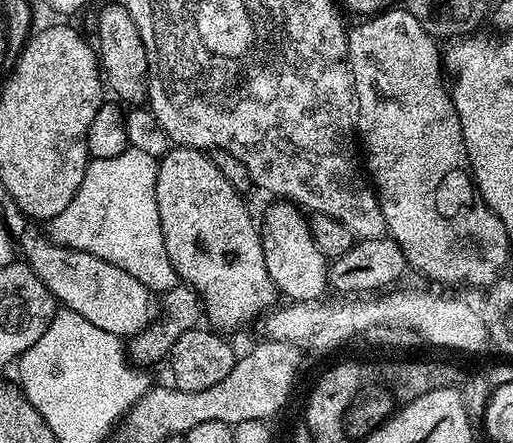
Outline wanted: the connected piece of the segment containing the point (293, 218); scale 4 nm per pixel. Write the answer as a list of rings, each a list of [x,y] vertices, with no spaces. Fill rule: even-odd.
[[[275,201],[267,211],[263,223],[261,219],[261,238],[265,253],[265,269],[273,281],[276,292],[284,295],[284,300],[297,303],[313,303],[328,294],[327,282],[328,259],[311,236],[311,225],[308,216],[296,204],[290,201]]]

